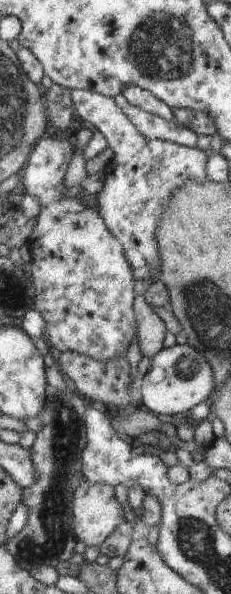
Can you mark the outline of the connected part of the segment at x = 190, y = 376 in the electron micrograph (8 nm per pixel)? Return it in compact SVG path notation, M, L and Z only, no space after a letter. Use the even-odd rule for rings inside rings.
M174 345L156 354L148 371L140 377L139 395L143 407L168 419L178 419L201 402L210 403L215 391L211 362L192 345Z

